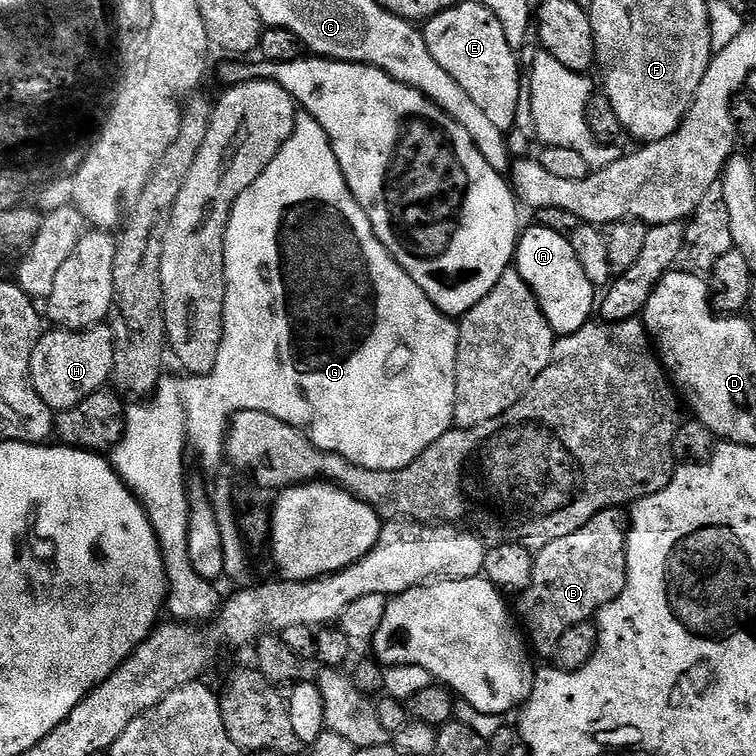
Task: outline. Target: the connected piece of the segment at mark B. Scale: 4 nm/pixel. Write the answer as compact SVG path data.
M620 508L602 510L586 526L574 530L574 534L566 534L566 538L558 538L558 542L550 542L535 553L534 578L530 578L530 586L518 596L518 620L537 657L555 657L558 641L570 626L589 623L597 612L622 594L628 581L629 526L622 513Z

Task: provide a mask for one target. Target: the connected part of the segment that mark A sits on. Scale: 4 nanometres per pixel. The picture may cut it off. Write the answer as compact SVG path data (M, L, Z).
M531 226L519 233L514 257L514 271L521 276L536 295L546 322L550 322L557 337L569 336L593 319L594 309L598 304L598 292L593 288L586 270L574 254L571 239L554 230Z

